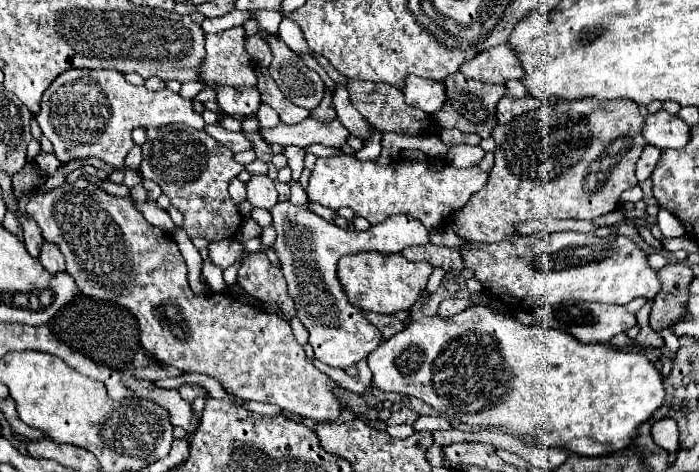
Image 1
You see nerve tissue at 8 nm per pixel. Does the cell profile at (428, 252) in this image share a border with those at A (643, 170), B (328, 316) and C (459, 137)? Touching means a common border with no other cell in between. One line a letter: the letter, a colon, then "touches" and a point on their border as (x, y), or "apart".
A: apart
B: touches (414, 245)
C: apart

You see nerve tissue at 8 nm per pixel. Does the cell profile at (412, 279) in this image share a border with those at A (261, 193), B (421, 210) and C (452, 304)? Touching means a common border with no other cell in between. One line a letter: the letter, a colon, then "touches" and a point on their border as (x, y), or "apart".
A: apart
B: apart
C: apart

